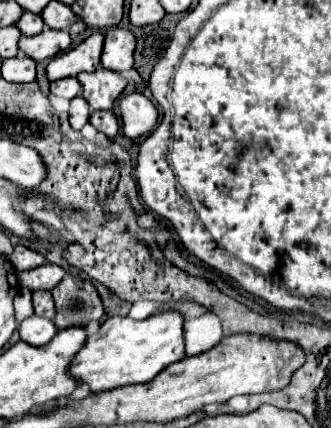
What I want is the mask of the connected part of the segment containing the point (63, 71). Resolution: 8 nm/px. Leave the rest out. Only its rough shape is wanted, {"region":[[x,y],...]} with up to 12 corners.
{"region":[[102,34],[50,60],[50,82],[94,72],[100,66]]}

